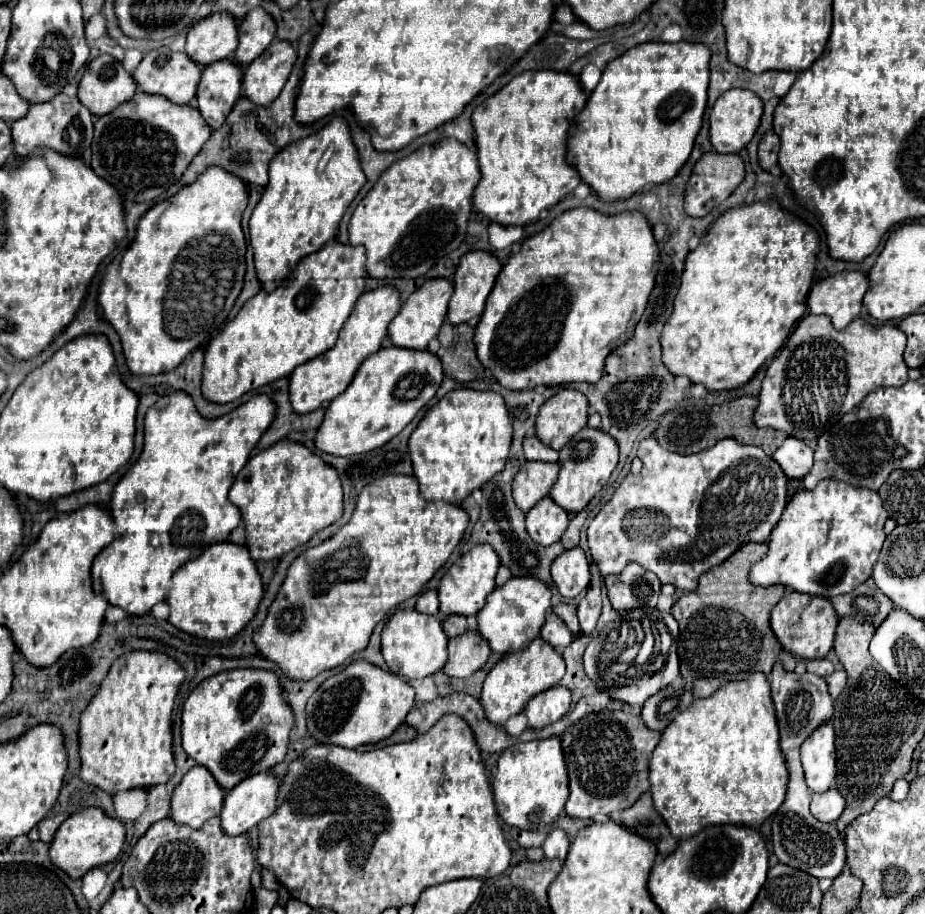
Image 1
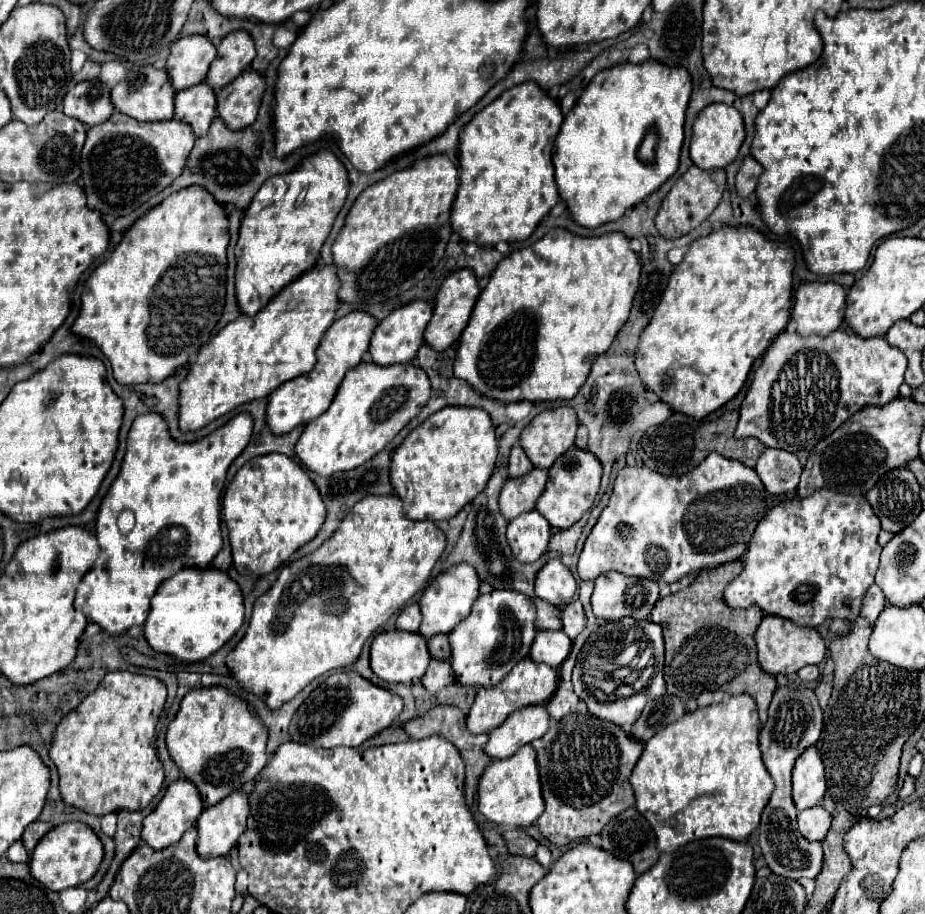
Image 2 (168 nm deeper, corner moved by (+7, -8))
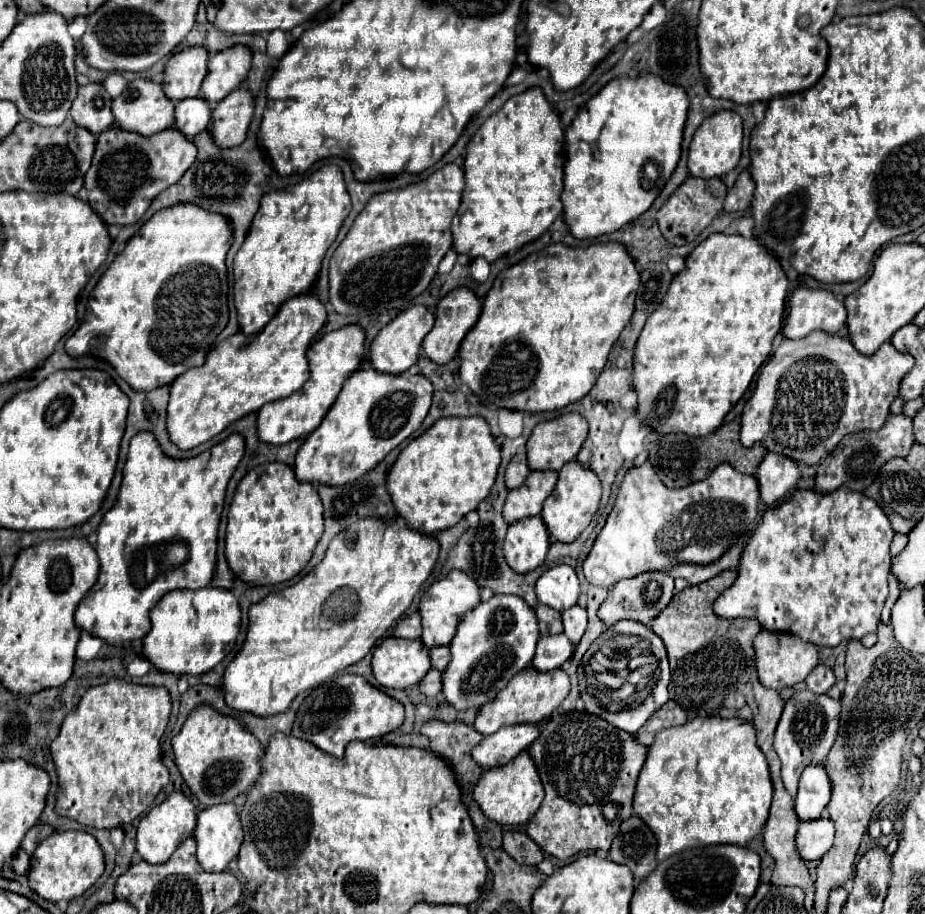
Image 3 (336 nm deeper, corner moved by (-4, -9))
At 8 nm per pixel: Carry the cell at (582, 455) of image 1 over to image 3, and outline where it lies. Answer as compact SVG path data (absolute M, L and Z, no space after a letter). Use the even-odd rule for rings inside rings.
M571 460L559 470L557 486L549 494L549 498L545 500L541 518L545 520L547 530L549 530L553 540L573 542L589 526L591 518L595 516L595 512L599 508L599 502L601 502L599 476L589 466L581 466L577 460Z

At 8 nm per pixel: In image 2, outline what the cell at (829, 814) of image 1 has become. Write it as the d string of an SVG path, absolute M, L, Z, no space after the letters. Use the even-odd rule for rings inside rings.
M816 805L804 811L798 811L796 815L796 823L798 823L798 831L802 833L802 837L806 837L808 841L822 841L830 829L830 813Z

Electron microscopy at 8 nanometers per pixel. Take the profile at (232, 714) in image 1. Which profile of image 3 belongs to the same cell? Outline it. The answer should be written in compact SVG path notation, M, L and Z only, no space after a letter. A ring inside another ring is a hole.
M199 704L191 710L181 732L173 738L173 752L177 768L203 806L233 802L233 798L247 792L263 774L261 762L265 748L261 742L237 718L225 716L209 704Z

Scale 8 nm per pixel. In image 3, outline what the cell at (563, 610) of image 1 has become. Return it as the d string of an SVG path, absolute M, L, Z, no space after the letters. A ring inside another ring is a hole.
M539 604L537 606L537 620L539 620L539 632L541 634L559 634L563 632L563 622L561 622L561 612Z

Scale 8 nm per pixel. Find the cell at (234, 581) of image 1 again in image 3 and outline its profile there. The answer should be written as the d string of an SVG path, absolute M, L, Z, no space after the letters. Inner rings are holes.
M225 588L171 590L155 610L151 610L151 630L143 640L143 652L149 662L173 674L203 674L217 666L235 646L241 630L239 600Z

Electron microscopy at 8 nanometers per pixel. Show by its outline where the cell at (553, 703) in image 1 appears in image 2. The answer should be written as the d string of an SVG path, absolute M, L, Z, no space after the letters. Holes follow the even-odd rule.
M544 705L524 707L512 713L500 727L488 733L488 741L484 743L484 753L490 759L506 759L512 757L522 745L540 739L550 727L550 715Z

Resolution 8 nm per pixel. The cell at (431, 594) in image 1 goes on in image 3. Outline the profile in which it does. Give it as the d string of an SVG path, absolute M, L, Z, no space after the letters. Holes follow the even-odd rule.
M415 612L415 614L409 614L405 616L397 626L395 626L395 636L399 638L421 638L421 614Z

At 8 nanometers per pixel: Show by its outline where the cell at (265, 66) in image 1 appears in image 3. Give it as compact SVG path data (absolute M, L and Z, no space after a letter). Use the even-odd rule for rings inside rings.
M243 86L233 90L213 110L209 130L213 132L215 142L219 142L219 146L243 144L253 120L253 112L255 112L253 94Z

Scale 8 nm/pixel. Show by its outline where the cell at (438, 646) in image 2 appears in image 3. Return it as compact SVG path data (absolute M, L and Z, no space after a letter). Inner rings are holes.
M435 646L435 648L431 648L431 666L433 668L443 672L449 662L451 662L451 650L449 650L449 646Z

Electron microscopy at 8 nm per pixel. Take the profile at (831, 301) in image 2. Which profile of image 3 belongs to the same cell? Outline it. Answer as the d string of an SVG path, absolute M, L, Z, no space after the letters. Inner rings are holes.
M799 288L791 294L783 334L787 338L803 338L813 330L837 334L845 324L847 308L831 290Z

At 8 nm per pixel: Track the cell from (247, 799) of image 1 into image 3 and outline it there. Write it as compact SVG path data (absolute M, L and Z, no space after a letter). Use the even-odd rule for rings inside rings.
M219 804L199 814L197 828L197 860L207 872L223 872L239 854L243 828L235 804Z

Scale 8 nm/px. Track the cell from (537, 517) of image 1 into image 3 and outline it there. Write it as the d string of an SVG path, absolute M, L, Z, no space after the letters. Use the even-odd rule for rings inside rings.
M529 516L509 526L505 538L505 558L519 574L531 572L543 564L549 552L549 530L541 516Z

